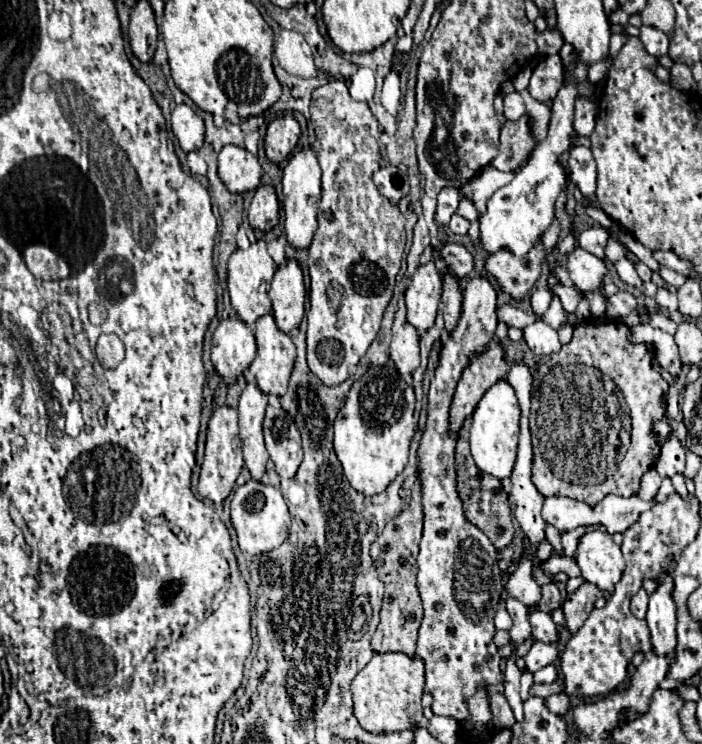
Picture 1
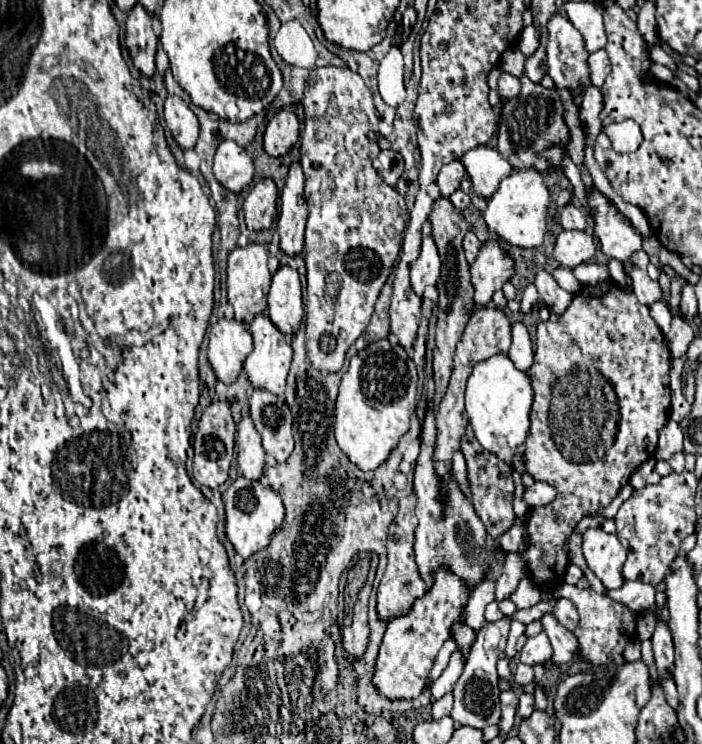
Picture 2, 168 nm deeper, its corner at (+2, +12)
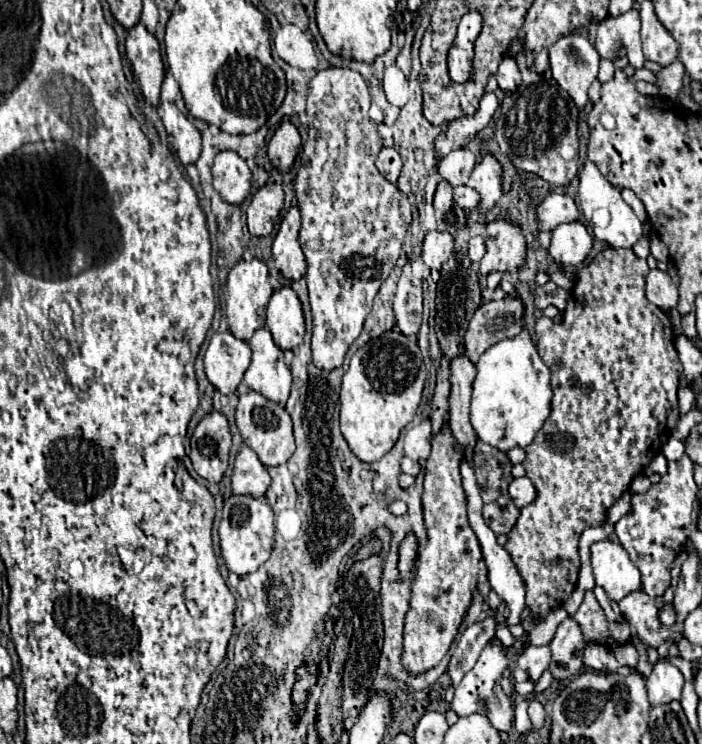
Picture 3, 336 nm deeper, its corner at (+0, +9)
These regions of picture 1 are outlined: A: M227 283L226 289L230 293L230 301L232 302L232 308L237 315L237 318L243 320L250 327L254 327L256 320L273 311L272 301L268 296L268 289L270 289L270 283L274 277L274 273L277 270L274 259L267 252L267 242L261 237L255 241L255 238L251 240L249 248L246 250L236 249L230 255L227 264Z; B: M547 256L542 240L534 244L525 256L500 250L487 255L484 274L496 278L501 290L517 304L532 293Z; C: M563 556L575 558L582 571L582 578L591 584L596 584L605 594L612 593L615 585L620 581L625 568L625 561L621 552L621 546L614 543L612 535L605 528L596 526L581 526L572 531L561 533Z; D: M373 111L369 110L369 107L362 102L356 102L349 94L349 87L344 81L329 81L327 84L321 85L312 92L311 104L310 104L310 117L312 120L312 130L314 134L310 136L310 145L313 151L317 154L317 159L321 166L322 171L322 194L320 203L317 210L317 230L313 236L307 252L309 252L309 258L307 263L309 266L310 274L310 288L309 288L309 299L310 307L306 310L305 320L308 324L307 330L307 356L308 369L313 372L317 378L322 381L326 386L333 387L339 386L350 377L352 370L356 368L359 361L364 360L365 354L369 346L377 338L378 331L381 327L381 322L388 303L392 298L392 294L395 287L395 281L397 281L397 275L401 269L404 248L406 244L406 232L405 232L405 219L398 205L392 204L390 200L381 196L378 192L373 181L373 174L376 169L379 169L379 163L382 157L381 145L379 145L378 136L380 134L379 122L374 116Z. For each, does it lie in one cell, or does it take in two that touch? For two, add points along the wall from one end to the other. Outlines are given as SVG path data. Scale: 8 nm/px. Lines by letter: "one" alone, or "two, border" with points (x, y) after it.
A: one
B: one
C: two, border (604, 531), (601, 528), (589, 529), (577, 542), (575, 557)
D: one

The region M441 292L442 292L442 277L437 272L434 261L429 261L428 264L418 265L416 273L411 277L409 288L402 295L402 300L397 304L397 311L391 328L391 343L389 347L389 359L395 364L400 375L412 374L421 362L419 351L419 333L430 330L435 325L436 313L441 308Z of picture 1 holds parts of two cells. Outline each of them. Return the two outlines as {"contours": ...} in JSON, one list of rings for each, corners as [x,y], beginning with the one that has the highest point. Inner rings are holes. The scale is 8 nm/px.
{"contours":[[[[429,261],[428,264],[418,265],[416,273],[411,277],[409,288],[402,295],[402,300],[406,306],[406,321],[411,324],[416,331],[426,332],[435,325],[436,313],[441,308],[441,292],[442,292],[442,277],[437,272],[434,261]]],[[[401,301],[397,304],[389,347],[389,359],[400,375],[412,374],[421,364],[419,332],[406,321],[406,312],[405,303]]]]}

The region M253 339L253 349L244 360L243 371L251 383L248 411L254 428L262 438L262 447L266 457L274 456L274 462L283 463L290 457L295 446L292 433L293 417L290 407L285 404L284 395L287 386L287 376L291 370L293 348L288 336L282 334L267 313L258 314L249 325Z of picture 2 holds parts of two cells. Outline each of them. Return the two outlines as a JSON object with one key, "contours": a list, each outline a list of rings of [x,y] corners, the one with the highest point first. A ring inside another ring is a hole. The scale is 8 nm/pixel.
{"contours":[[[[267,313],[258,314],[249,325],[250,334],[253,339],[253,349],[246,360],[244,360],[243,371],[251,383],[251,388],[266,390],[274,395],[284,398],[287,386],[287,376],[291,370],[293,360],[293,348],[288,336],[282,334]]],[[[250,388],[247,407],[254,428],[262,438],[266,457],[274,456],[274,462],[285,462],[292,453],[295,440],[292,413],[284,398],[266,390]]]]}

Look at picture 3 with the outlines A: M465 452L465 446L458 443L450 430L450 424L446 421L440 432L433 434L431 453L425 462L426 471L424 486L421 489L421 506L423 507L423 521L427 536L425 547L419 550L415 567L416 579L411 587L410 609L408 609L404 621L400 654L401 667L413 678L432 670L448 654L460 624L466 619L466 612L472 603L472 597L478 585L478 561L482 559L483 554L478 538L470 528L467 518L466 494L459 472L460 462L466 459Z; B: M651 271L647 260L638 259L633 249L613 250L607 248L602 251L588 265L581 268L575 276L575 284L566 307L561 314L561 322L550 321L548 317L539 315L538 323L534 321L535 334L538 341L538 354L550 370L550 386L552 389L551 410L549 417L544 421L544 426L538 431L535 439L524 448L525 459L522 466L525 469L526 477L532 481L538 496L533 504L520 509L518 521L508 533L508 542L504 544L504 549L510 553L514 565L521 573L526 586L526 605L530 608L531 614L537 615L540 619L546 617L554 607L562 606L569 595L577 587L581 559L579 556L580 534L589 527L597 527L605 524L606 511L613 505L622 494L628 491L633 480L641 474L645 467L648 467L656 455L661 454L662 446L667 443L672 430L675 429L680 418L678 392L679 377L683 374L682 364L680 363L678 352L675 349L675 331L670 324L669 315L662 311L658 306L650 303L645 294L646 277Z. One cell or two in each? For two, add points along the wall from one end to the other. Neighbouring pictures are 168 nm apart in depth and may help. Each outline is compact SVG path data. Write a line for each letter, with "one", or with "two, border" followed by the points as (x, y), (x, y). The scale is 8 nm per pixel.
A: one
B: one

